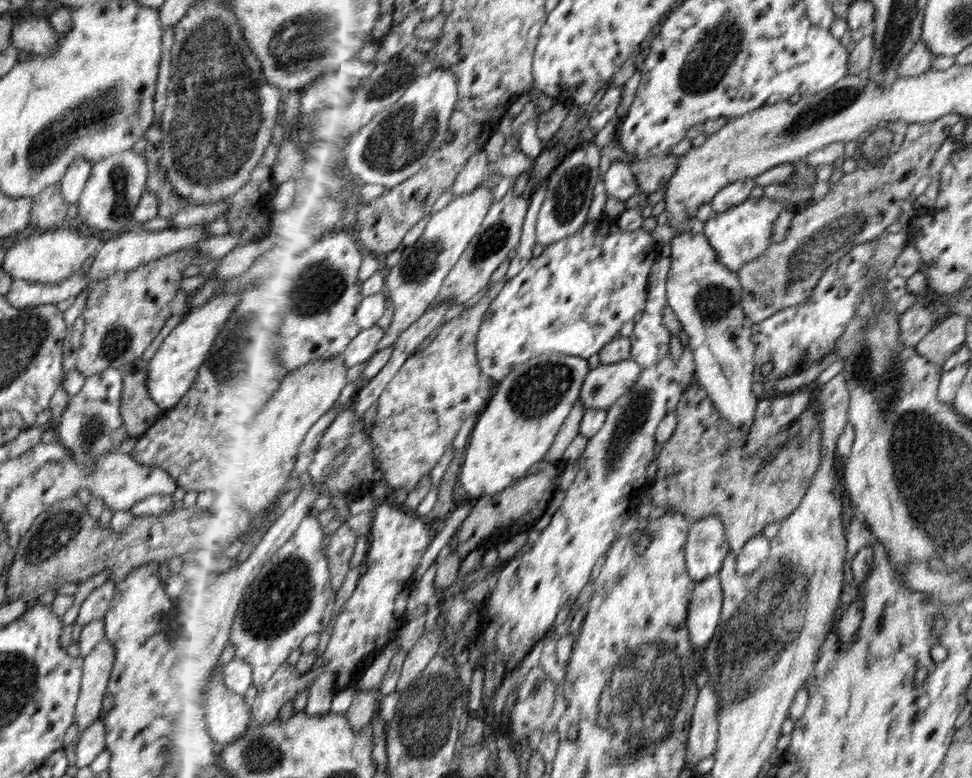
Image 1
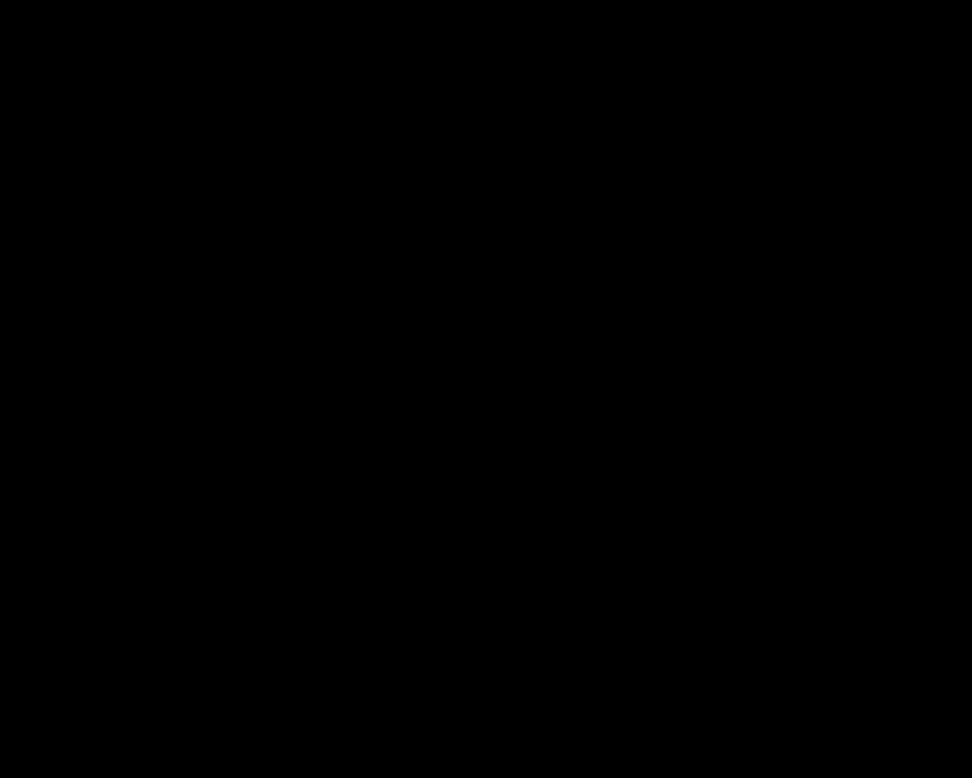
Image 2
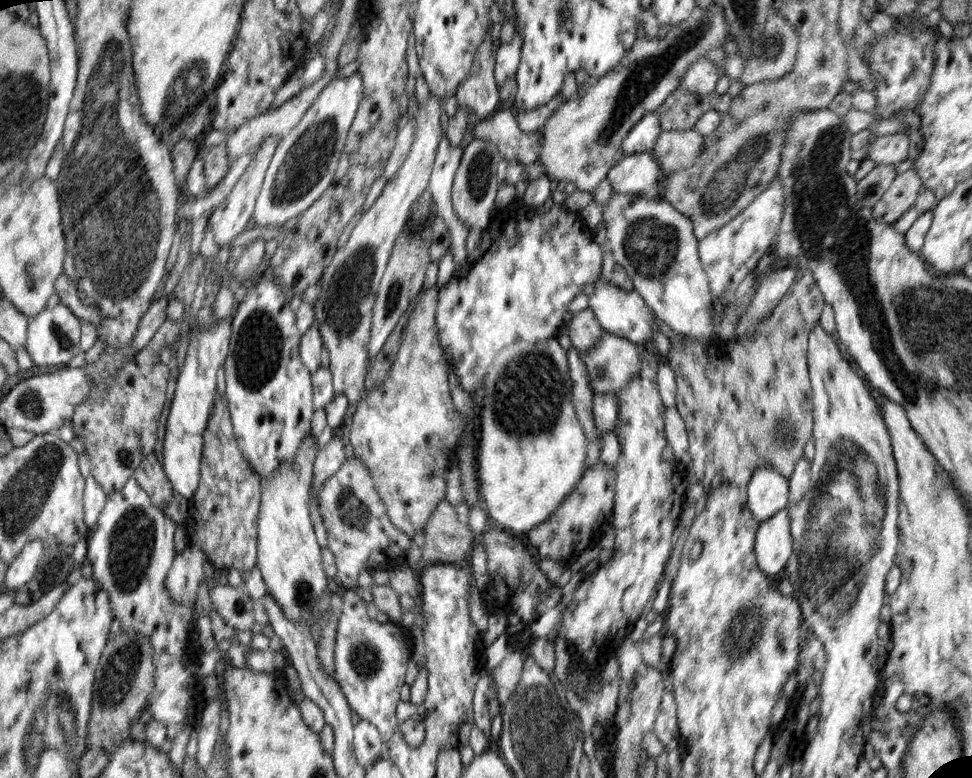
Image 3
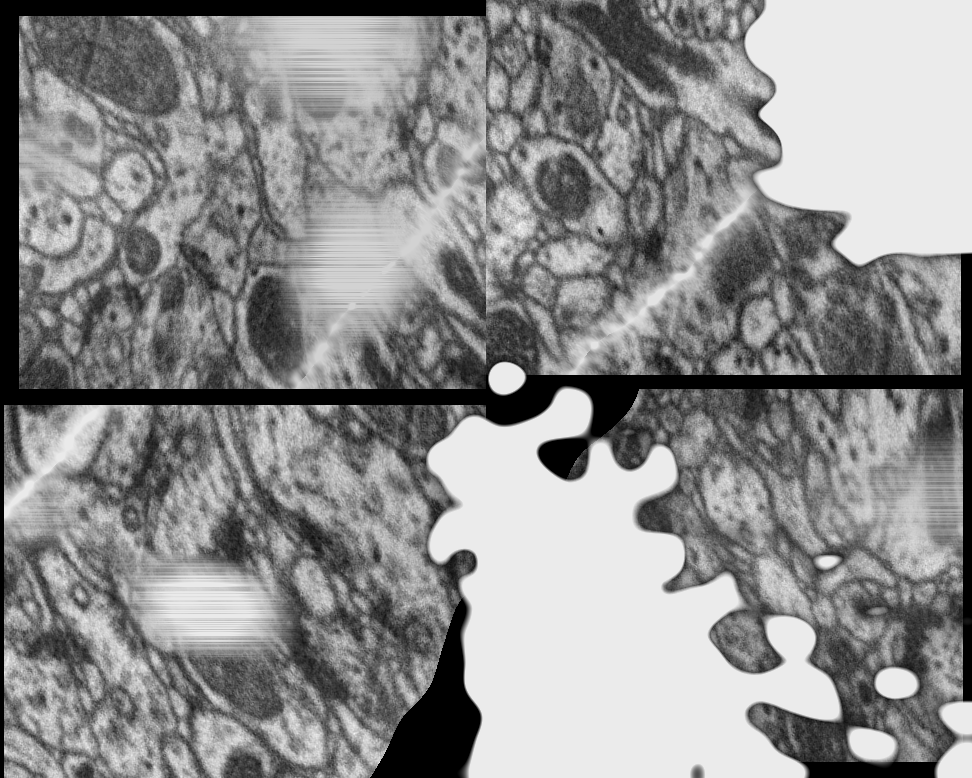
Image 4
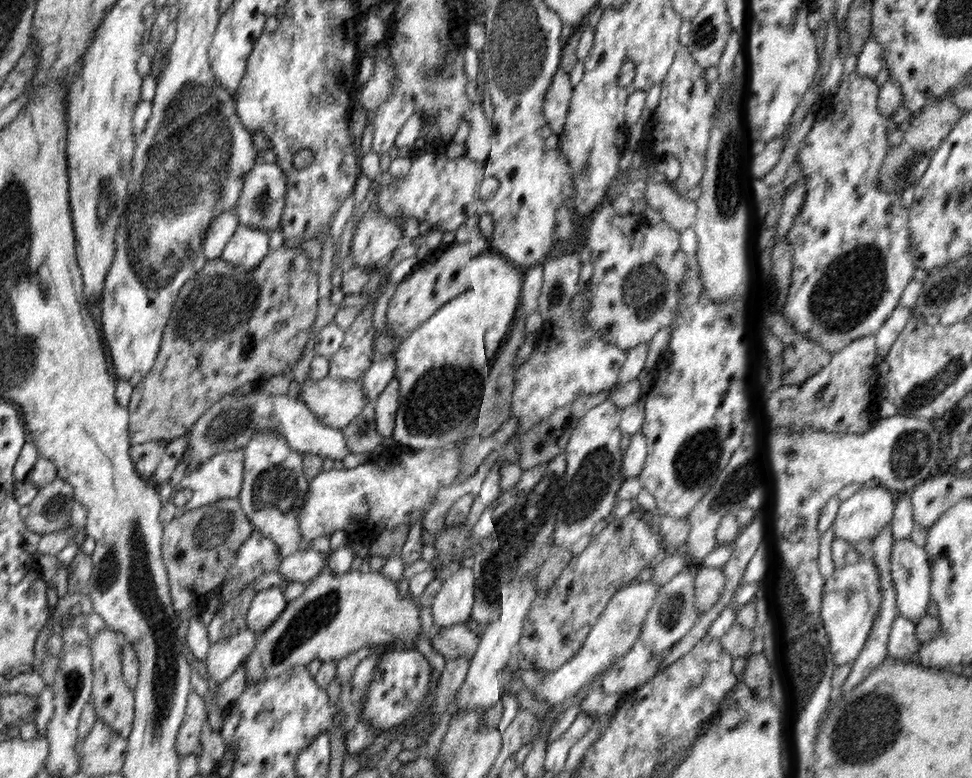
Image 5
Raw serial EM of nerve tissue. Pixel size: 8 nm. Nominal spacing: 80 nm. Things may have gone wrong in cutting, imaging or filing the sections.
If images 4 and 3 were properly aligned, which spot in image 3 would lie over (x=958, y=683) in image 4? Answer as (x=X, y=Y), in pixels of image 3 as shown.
(x=505, y=306)

